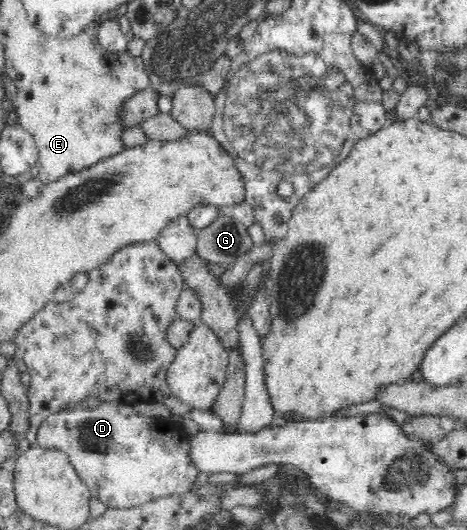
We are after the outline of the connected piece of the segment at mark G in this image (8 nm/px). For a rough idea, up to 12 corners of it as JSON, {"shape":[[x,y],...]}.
{"shape":[[221,212],[196,230],[196,255],[229,267],[254,246],[247,226]]}

